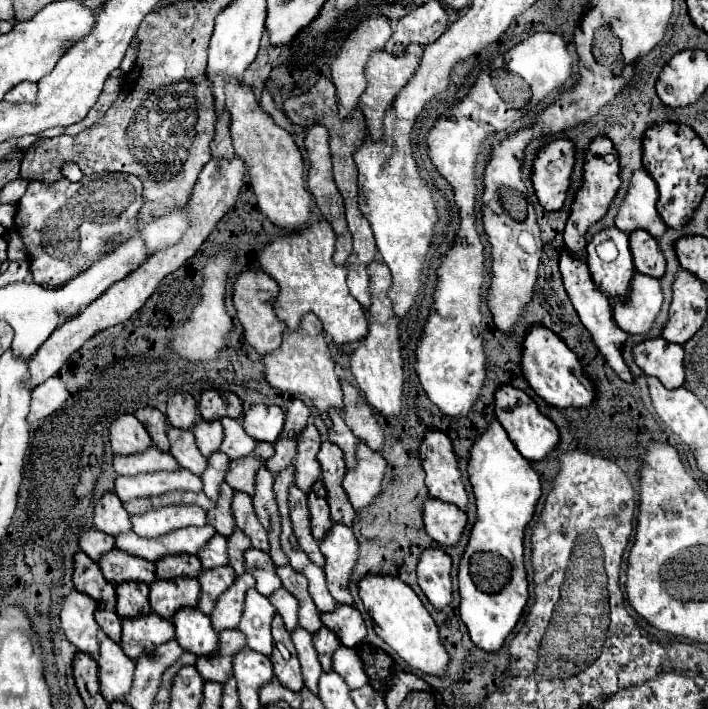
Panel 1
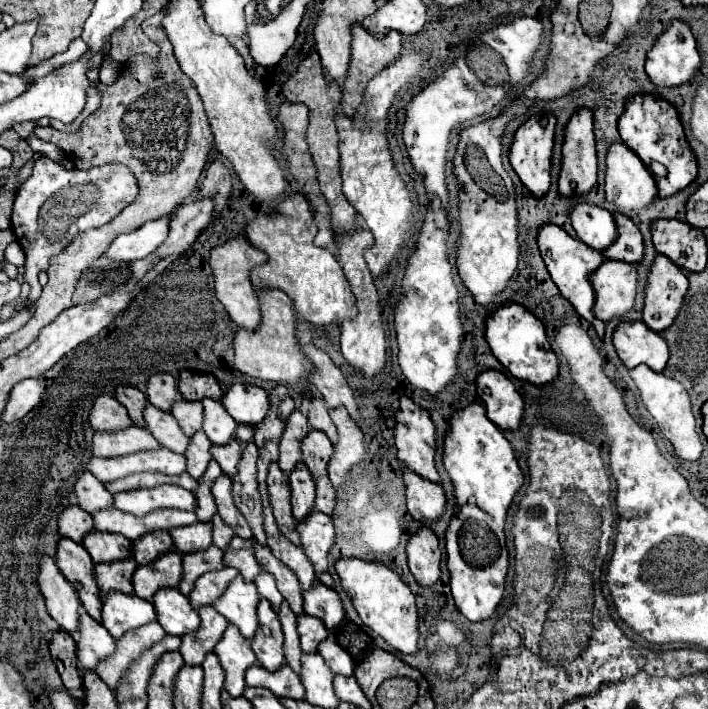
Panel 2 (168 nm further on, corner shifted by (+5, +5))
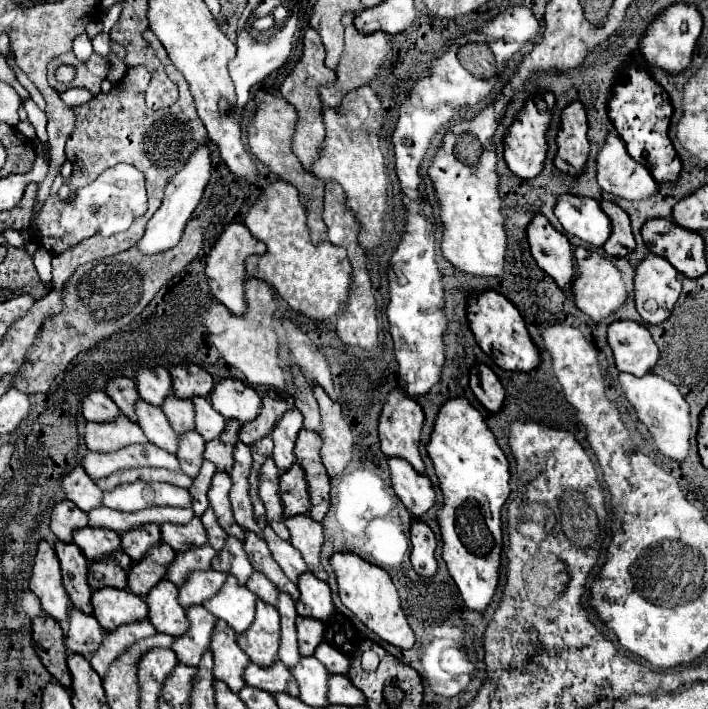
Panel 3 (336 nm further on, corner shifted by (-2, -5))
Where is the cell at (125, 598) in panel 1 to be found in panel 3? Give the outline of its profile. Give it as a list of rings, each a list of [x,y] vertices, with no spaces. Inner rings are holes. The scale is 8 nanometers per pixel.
[[[118,551],[118,555],[110,555],[110,559],[104,559],[102,563],[92,563],[90,565],[90,587],[94,591],[104,589],[104,587],[126,589],[130,567],[132,567],[132,561],[122,551]]]

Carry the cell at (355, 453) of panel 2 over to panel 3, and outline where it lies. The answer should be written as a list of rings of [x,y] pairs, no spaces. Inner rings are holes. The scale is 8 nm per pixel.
[[[314,387],[314,397],[318,399],[320,413],[322,413],[322,463],[328,471],[328,477],[340,475],[352,461],[354,449],[354,435],[350,421],[342,413],[342,405],[334,403],[320,387]]]

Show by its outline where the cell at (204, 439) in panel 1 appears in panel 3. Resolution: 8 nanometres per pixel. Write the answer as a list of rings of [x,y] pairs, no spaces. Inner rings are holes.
[[[168,395],[166,403],[162,405],[162,411],[178,435],[184,435],[184,433],[190,433],[196,429],[196,425],[194,425],[196,411],[194,411],[194,403],[190,403],[190,399],[178,399],[176,395]]]

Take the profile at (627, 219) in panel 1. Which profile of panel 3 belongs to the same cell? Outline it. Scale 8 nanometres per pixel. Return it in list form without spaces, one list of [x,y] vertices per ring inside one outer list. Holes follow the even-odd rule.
[[[610,133],[610,139],[606,139],[596,161],[598,185],[616,197],[626,201],[644,201],[658,189],[650,171],[628,155],[624,141],[616,133]]]

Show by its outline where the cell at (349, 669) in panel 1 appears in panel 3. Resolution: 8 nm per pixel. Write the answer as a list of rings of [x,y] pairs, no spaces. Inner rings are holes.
[[[320,643],[320,647],[316,649],[316,659],[324,663],[324,667],[328,669],[328,673],[334,675],[346,675],[350,671],[350,659],[340,653],[336,647],[328,645],[328,643]]]

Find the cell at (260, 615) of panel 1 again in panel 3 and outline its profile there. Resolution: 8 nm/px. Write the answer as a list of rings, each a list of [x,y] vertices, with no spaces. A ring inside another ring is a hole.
[[[228,575],[226,587],[222,587],[222,591],[214,595],[210,603],[204,603],[204,607],[218,619],[224,619],[238,635],[242,635],[254,621],[256,601],[258,597],[248,587],[240,585],[238,579]]]

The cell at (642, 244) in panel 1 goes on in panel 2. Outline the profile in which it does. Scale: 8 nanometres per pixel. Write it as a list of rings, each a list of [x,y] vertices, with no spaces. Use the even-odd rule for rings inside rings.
[[[613,213],[615,225],[617,225],[617,239],[603,257],[607,259],[619,259],[627,263],[637,263],[643,257],[643,237],[639,229],[633,225],[633,221],[621,213]]]

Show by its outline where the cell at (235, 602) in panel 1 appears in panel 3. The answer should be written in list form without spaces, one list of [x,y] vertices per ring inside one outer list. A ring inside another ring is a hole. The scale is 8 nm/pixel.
[[[194,571],[194,575],[190,575],[190,579],[186,581],[186,587],[182,587],[180,591],[180,605],[184,609],[194,607],[194,605],[202,605],[204,601],[212,599],[222,585],[226,583],[226,573],[218,573],[218,571]]]

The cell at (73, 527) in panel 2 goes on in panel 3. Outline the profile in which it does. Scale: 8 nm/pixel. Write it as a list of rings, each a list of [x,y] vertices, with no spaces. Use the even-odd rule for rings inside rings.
[[[62,501],[54,507],[52,513],[52,531],[56,533],[56,537],[64,543],[72,543],[74,531],[88,527],[88,515],[78,511],[78,507],[74,507],[74,503],[70,501]]]

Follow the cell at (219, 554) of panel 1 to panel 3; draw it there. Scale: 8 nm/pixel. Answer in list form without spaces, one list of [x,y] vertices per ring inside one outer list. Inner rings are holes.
[[[198,517],[192,519],[188,527],[174,527],[172,523],[166,523],[160,527],[160,531],[162,531],[162,539],[166,539],[166,543],[176,553],[184,553],[208,545],[208,533]]]

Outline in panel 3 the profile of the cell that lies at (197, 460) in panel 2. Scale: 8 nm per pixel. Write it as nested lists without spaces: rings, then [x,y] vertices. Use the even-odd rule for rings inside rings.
[[[192,431],[190,435],[180,435],[180,447],[178,447],[178,461],[182,471],[188,477],[196,477],[202,463],[204,463],[204,451],[206,451],[206,441],[202,439],[202,435],[198,435],[196,431]]]

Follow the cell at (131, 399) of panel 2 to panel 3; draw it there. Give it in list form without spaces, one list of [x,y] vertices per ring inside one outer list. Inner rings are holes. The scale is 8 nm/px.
[[[126,377],[110,379],[108,385],[106,385],[106,393],[118,405],[122,415],[126,415],[134,423],[138,421],[138,417],[136,417],[136,403],[138,403],[140,395],[138,395],[136,385],[134,385],[132,379],[126,379]]]

